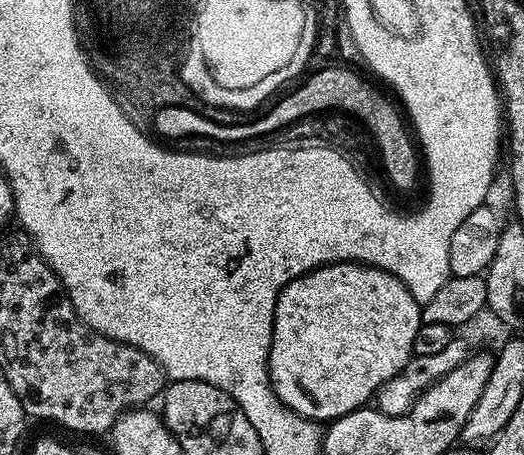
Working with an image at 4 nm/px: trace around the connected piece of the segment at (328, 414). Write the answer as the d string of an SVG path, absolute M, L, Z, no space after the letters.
M324 264L321 268L315 268L304 276L291 280L280 292L276 303L276 313L272 323L272 344L268 348L268 380L272 383L272 389L276 396L291 412L304 416L307 420L317 422L331 422L340 416L350 414L354 410L365 407L375 397L384 384L402 371L408 361L412 359L412 347L414 346L414 334L418 334L421 326L421 305L410 294L410 290L402 281L392 276L381 268L370 268L367 264Z

